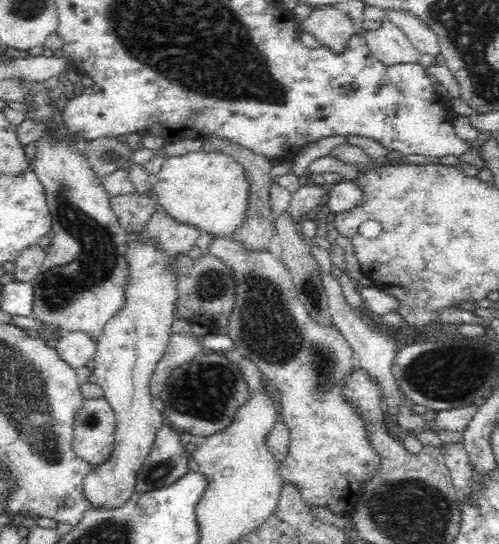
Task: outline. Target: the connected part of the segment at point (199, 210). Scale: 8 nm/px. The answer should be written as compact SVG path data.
M196 151L182 157L166 156L161 170L152 179L159 208L175 219L196 224L202 233L228 238L229 232L244 223L241 216L248 199L248 178L231 155Z

